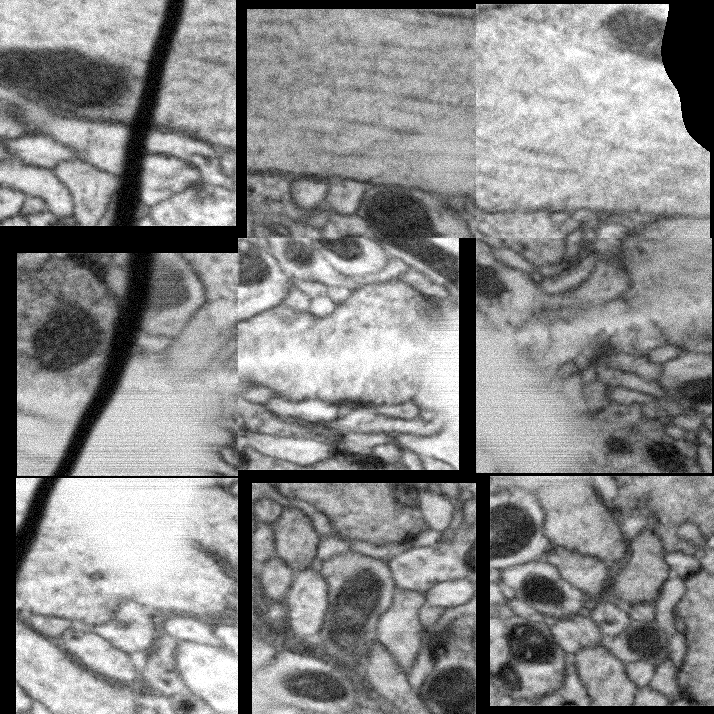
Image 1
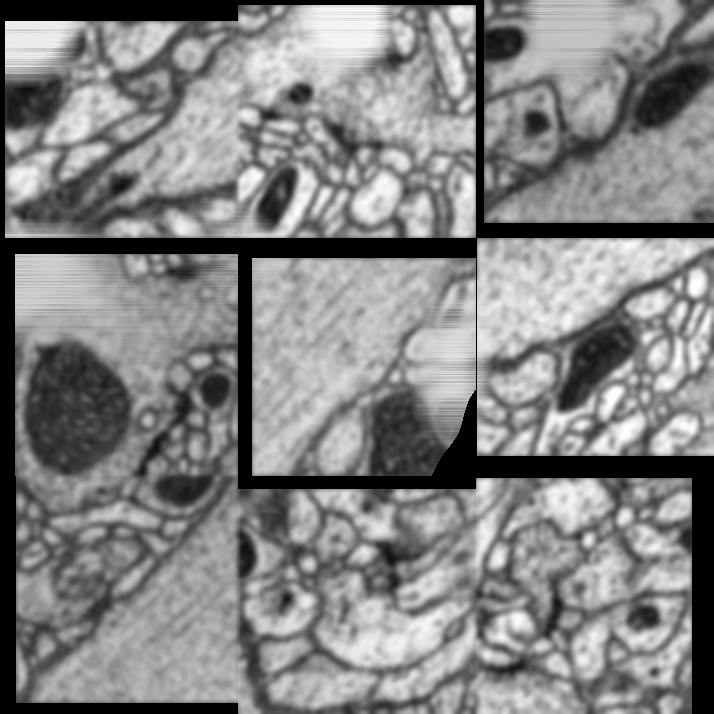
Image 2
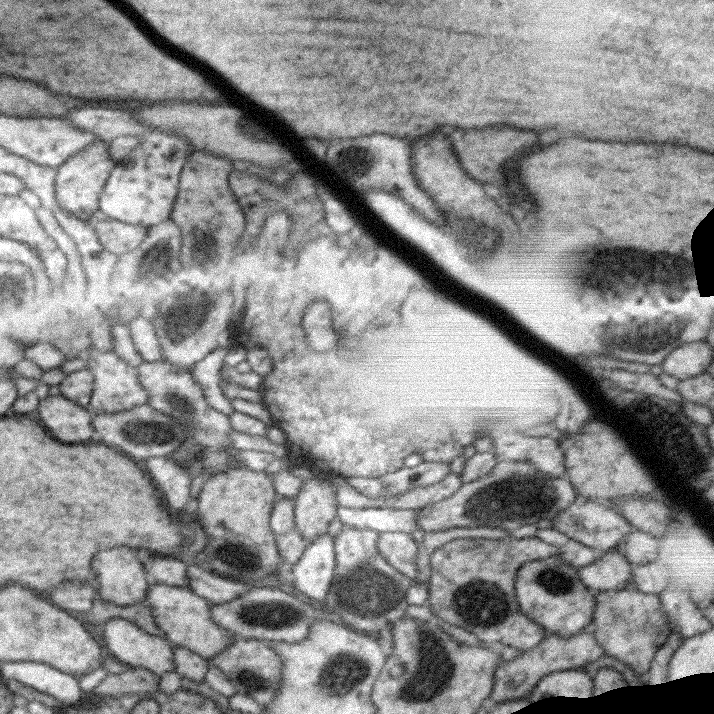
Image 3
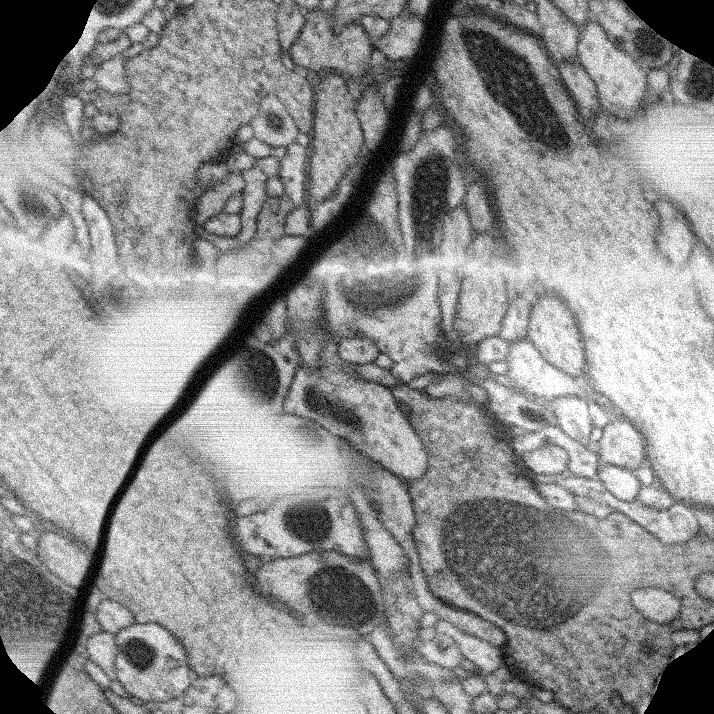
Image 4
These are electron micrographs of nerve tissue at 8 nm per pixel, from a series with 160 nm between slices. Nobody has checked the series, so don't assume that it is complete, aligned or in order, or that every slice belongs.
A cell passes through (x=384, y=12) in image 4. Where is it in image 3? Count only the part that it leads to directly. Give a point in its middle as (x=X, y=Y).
(x=631, y=627)

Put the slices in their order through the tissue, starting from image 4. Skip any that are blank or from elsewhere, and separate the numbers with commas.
4, 2, 1, 3

